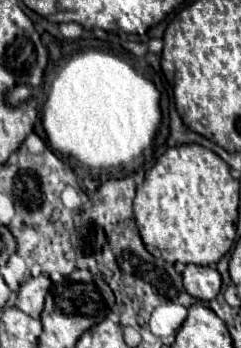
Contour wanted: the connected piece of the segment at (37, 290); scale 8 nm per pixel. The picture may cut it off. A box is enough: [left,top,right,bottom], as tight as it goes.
[17,274,51,318]

